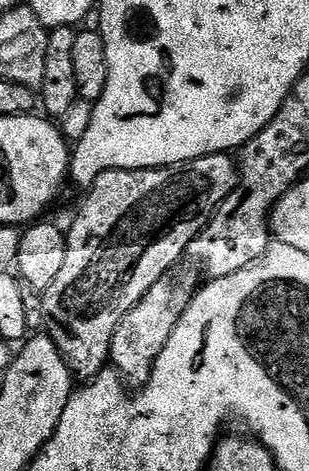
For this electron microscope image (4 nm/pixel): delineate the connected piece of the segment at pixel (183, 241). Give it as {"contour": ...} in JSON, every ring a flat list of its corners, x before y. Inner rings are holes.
{"contour":[[224,152,188,160,186,164,172,164,169,168,136,168,136,170,116,168,97,173,95,182,84,193,85,201,82,202,81,209,73,216,73,225,68,225,65,238,67,258,63,261,63,266,55,278,55,282,51,282,51,286,41,297,47,321,47,335,57,343,62,358,69,364,69,371,78,381,88,382,98,376,100,372,106,371,111,350,111,338,115,338,115,326,119,326,119,322,123,322,123,314,127,314,127,310,134,308,143,298,143,294,147,294,147,290,151,290,151,286,155,286,155,282,159,282,159,278,170,275,174,271,173,267,180,262,181,256,183,260,183,257,188,253,191,242,208,226,209,219,213,217,217,207,227,199,231,190,235,190,238,179,239,168,234,157]]}

